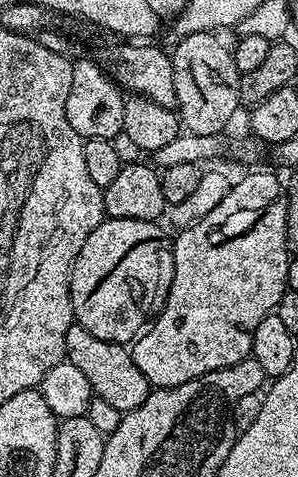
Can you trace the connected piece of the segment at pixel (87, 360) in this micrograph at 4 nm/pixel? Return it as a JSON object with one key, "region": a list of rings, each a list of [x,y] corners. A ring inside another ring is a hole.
{"region":[[[76,321],[67,329],[67,345],[65,346],[65,359],[71,365],[76,365],[91,381],[91,389],[96,398],[108,401],[120,411],[134,411],[143,401],[147,401],[151,384],[143,373],[139,373],[139,365],[135,365],[132,350],[128,346],[111,341],[99,341],[87,329],[80,327]]]}

